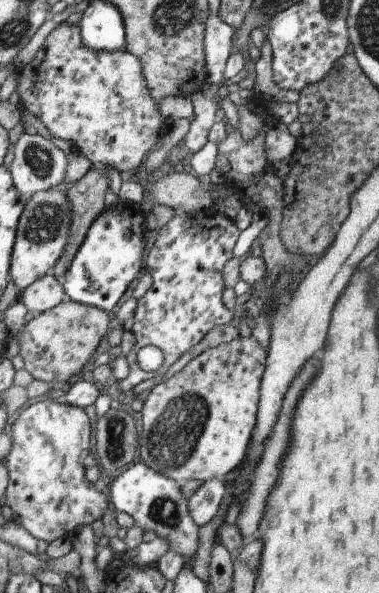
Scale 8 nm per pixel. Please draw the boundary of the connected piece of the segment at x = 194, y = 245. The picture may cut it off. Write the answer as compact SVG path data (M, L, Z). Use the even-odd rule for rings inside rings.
M211 207L203 208L194 215L177 212L164 226L157 229L153 246L144 256L143 271L151 276L149 290L137 298L133 312L133 348L127 354L127 376L120 381L109 382L109 387L118 392L127 392L137 384L165 373L167 368L193 348L213 328L221 324L234 323L234 311L228 310L221 302L221 292L225 290L221 270L225 262L232 257L233 246L239 236L239 230L233 220L222 213L213 212ZM152 345L160 350L163 362L153 372L139 368L135 360L136 351L143 346Z

